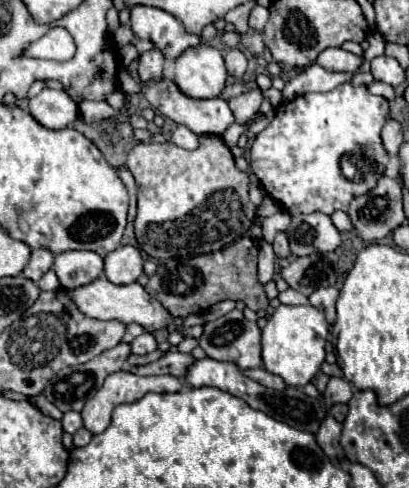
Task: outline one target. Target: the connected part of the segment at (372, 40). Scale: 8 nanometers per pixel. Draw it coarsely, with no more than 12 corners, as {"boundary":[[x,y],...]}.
{"boundary":[[378,31],[366,40],[364,65],[356,73],[370,72],[370,61],[384,54],[387,42]]}

